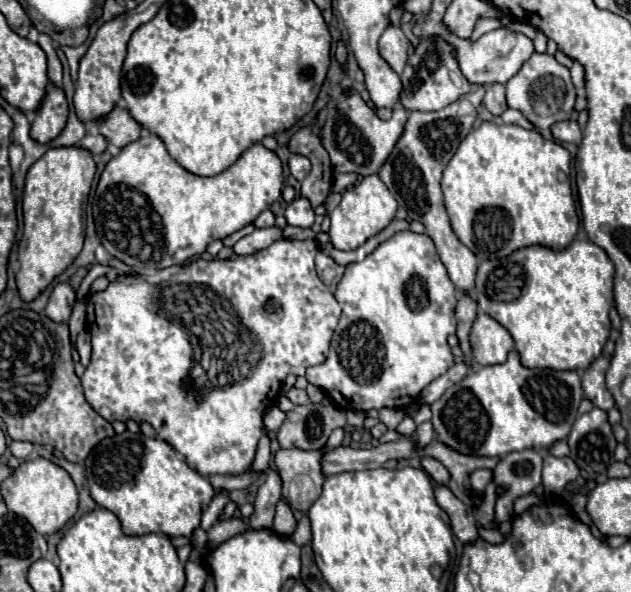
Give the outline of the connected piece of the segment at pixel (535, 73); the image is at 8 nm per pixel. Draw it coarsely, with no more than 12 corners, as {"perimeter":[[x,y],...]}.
{"perimeter":[[535,52],[507,80],[507,106],[539,130],[571,118],[569,68]]}

